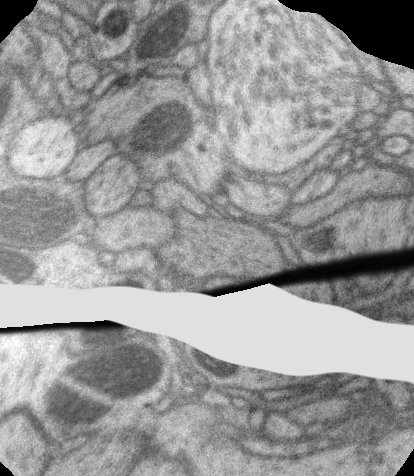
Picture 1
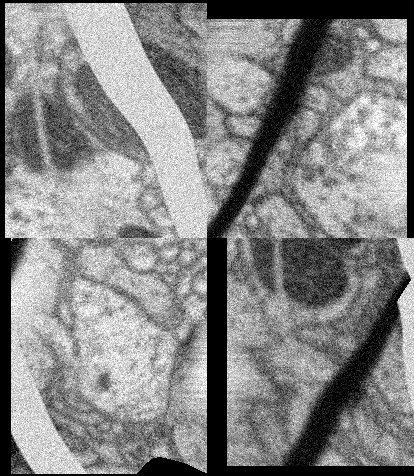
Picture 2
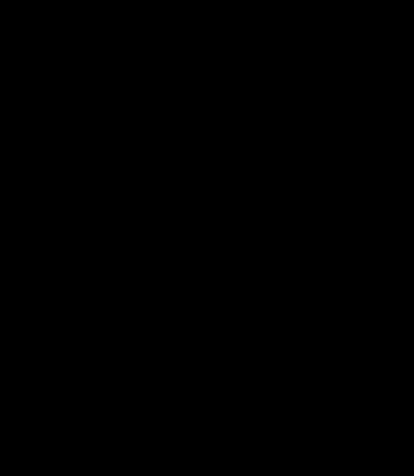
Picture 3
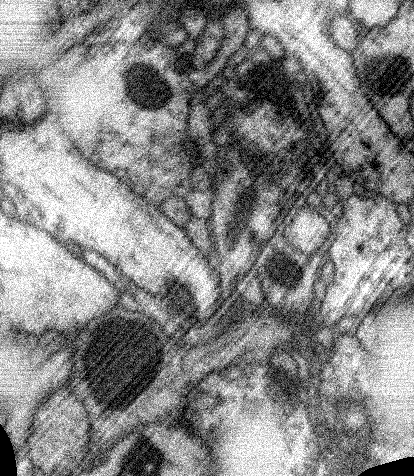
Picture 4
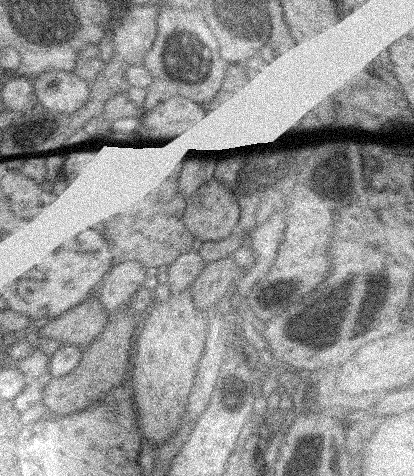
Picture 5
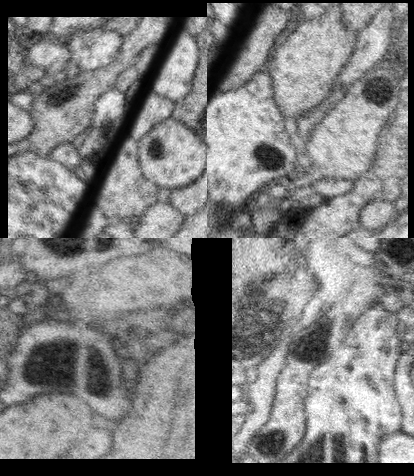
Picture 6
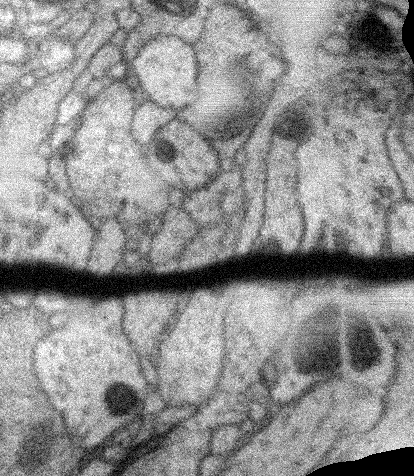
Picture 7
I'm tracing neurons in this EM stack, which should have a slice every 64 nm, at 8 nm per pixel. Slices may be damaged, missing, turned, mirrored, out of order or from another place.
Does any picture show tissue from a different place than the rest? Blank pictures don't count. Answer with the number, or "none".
4

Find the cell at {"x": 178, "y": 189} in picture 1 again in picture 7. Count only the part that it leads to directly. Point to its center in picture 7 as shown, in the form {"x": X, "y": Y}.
{"x": 178, "y": 227}

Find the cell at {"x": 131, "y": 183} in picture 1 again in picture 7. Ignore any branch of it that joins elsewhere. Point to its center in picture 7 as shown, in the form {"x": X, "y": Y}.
{"x": 180, "y": 154}

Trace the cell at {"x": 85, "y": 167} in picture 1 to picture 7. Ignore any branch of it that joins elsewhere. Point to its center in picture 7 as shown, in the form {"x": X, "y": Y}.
{"x": 149, "y": 118}

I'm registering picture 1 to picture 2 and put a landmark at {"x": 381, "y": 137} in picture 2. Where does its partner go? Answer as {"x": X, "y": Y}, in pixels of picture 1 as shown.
{"x": 250, "y": 27}

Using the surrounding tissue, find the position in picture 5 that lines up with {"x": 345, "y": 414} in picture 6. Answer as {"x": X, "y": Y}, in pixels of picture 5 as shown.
{"x": 384, "y": 255}

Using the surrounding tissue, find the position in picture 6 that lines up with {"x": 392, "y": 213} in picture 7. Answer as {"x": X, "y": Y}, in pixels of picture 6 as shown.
{"x": 388, "y": 445}

